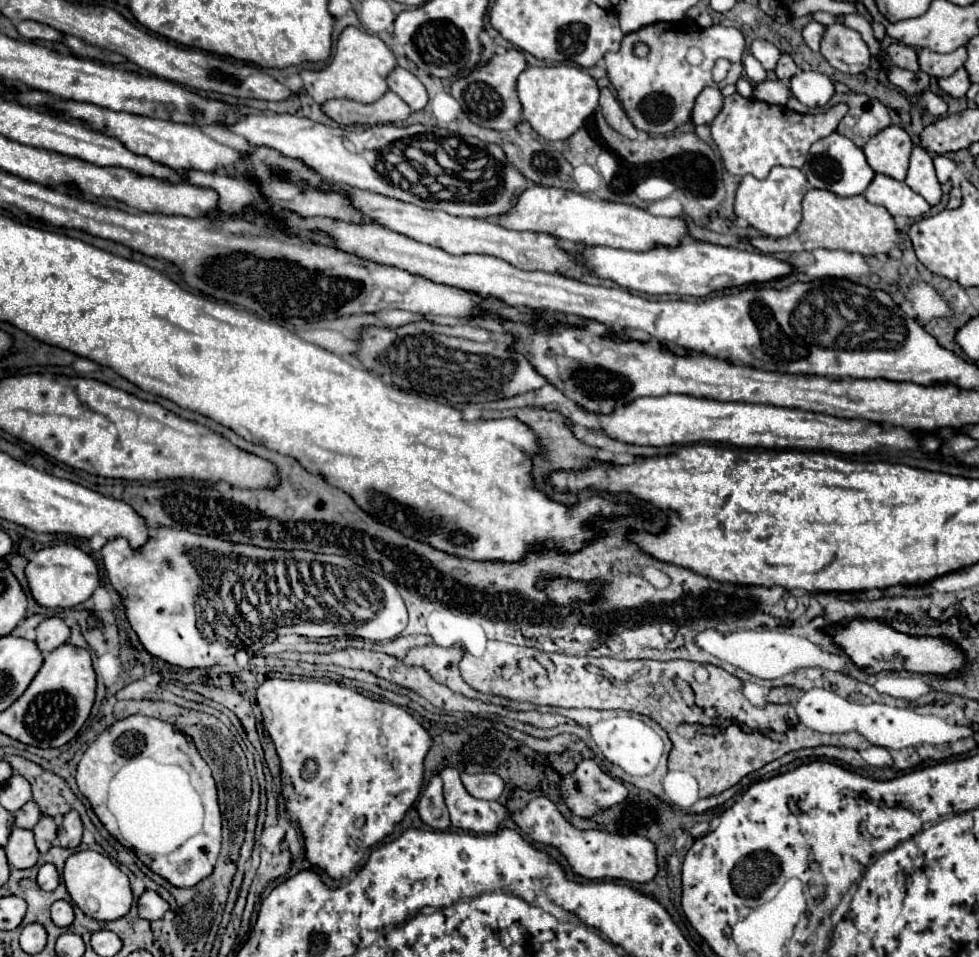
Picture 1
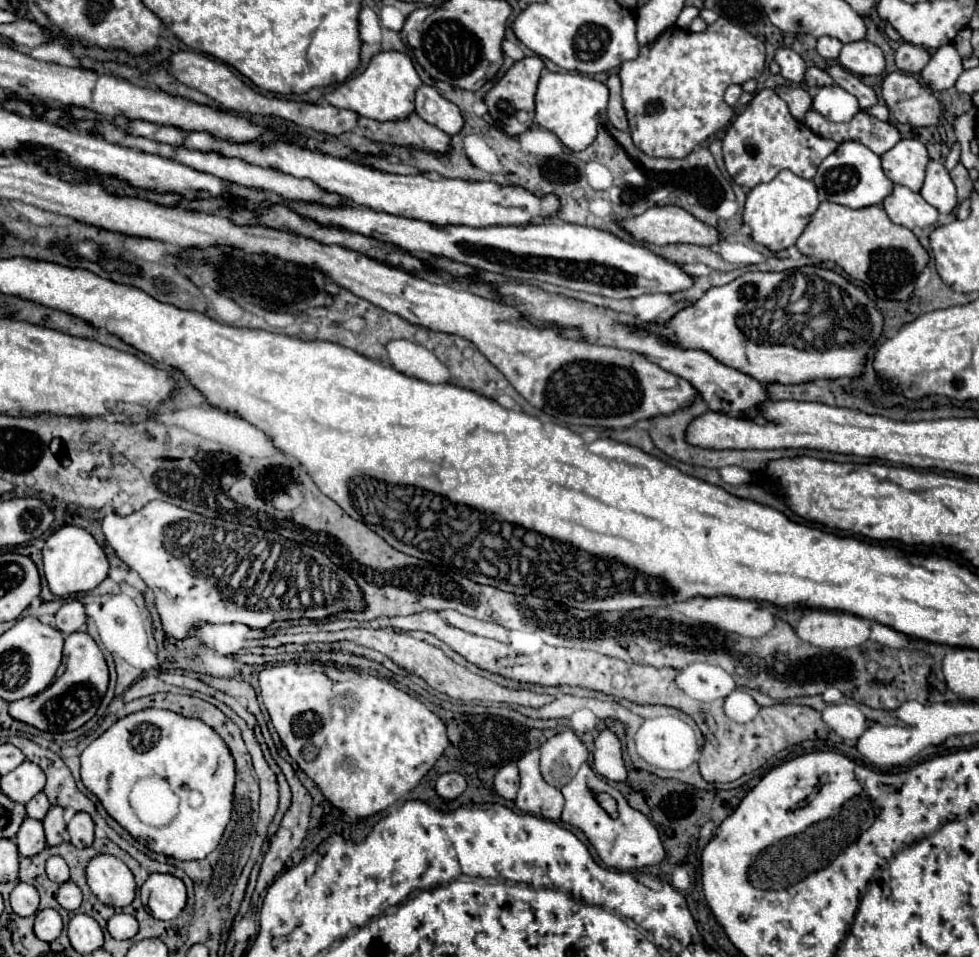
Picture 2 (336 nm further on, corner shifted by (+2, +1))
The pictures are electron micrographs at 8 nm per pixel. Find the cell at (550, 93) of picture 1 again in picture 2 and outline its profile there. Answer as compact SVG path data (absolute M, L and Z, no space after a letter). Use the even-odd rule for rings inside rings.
M544 72L540 82L538 82L538 92L536 92L536 122L554 132L562 144L574 152L586 150L598 132L600 116L604 114L608 104L608 88L586 76L586 74L576 74L576 72Z

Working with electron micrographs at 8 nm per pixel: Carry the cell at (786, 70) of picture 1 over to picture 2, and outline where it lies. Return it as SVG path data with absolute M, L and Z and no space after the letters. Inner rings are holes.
M808 68L806 70L806 80L804 80L810 88L822 88L822 86L834 86L834 80L820 68Z

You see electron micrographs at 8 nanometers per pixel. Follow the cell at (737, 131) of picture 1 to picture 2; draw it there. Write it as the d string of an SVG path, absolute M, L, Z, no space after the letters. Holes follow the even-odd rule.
M770 88L754 94L746 110L738 114L736 120L728 126L722 144L728 174L738 186L746 190L752 190L762 182L770 182L780 170L790 170L800 178L812 180L818 164L826 156L830 156L834 148L838 148L834 140L820 138L804 122L794 120L794 116L790 116L788 112L786 102Z

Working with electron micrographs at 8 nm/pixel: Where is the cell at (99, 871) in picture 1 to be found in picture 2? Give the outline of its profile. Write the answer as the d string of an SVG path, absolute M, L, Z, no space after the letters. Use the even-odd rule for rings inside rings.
M100 854L86 866L88 886L96 898L112 908L128 906L136 896L136 882L130 868L110 854Z

